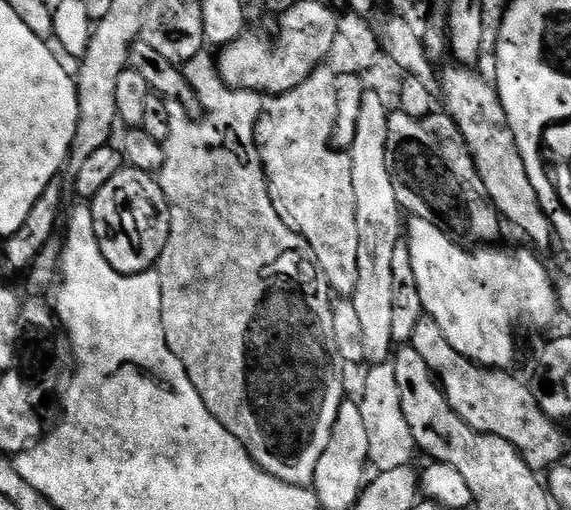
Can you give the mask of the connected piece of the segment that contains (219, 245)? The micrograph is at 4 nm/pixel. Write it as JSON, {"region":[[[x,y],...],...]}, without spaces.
{"region":[[[204,50],[187,61],[185,73],[192,85],[201,105],[203,120],[199,120],[187,136],[172,134],[165,141],[166,160],[157,173],[157,179],[165,198],[171,207],[169,222],[169,242],[165,242],[165,250],[161,250],[161,258],[157,271],[161,278],[161,322],[165,330],[165,342],[177,358],[181,358],[181,366],[185,366],[185,374],[197,386],[197,394],[209,406],[209,410],[225,426],[245,450],[269,474],[281,478],[281,482],[289,482],[300,486],[314,485],[317,474],[317,462],[321,462],[321,454],[325,454],[325,446],[329,446],[329,434],[333,434],[333,424],[337,422],[337,412],[341,410],[347,388],[347,380],[343,377],[345,362],[341,358],[341,350],[337,350],[337,338],[333,334],[333,293],[331,283],[325,278],[317,258],[313,254],[313,246],[305,242],[300,232],[294,232],[277,214],[271,201],[267,175],[259,157],[259,147],[255,144],[255,127],[259,115],[263,113],[264,97],[258,92],[246,92],[231,88],[224,82],[219,73],[219,66],[214,55]]]}

